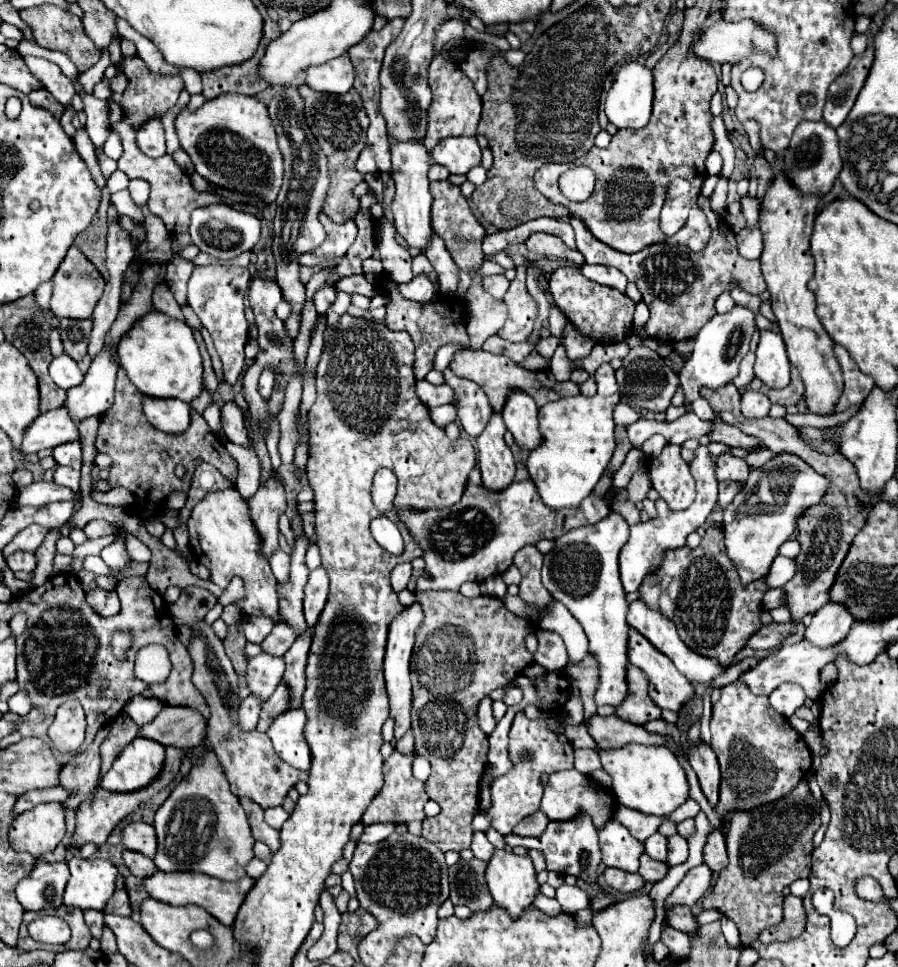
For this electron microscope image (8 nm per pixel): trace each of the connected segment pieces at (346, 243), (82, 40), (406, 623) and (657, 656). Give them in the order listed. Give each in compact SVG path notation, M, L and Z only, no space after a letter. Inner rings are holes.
M321 212L320 222L323 225L327 239L320 247L312 252L306 252L299 256L298 261L300 265L316 266L325 265L332 262L338 256L344 256L348 252L348 248L352 246L354 238L356 238L356 224L354 220L348 220L346 224L334 223L328 216L324 216Z
M42 4L42 6L34 6L34 8L28 8L28 10L20 10L20 18L30 26L32 30L32 36L34 40L44 46L44 48L50 48L50 50L60 50L64 52L72 62L74 66L78 68L78 72L84 72L88 70L92 64L98 62L100 58L100 50L92 44L92 40L84 34L84 28L82 28L82 22L78 16L58 8L58 6L52 6L52 4Z
M414 600L410 606L406 606L396 620L392 620L388 630L388 644L386 644L386 656L384 656L384 678L386 678L386 690L390 698L390 714L396 720L394 726L394 738L400 740L410 730L410 704L412 704L412 690L410 690L410 656L414 648L414 632L422 624L424 612Z
M634 628L628 632L628 660L632 666L644 670L650 680L648 692L660 708L678 712L692 700L696 692L694 686L674 668L668 656L652 648L652 644Z

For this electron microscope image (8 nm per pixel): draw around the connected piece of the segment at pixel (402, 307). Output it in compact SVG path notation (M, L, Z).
M388 276L380 278L380 288L382 294L386 294L390 298L390 302L386 304L386 326L392 330L404 330L412 336L414 346L416 346L416 362L414 362L414 374L418 380L422 380L430 370L432 370L432 362L434 362L434 354L440 346L444 344L460 344L460 346L468 346L468 332L466 332L466 306L464 302L460 302L456 296L448 296L444 300L444 296L438 296L432 302L414 302L404 298L398 292L398 284L394 280L390 280Z

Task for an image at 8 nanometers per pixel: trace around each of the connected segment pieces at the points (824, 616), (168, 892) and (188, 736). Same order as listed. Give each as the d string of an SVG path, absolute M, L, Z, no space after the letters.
M828 602L812 616L812 624L806 628L804 638L818 648L832 648L848 636L852 624L854 618L842 604Z
M156 870L152 876L146 876L142 880L144 890L152 898L172 904L172 906L186 906L186 904L202 906L206 912L210 912L214 918L218 918L226 926L234 924L238 908L240 908L244 896L248 894L248 890L252 888L252 884L254 884L254 880L248 876L238 882L224 882L224 880L210 878L210 876L198 874L198 872L160 872L160 870Z
M164 704L160 714L138 734L156 740L164 746L190 750L204 744L206 728L206 720L194 708Z

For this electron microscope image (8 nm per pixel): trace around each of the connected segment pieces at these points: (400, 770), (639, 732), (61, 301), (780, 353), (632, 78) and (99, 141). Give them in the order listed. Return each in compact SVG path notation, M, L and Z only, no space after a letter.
M392 752L392 756L384 762L384 786L364 812L362 816L364 826L376 822L392 822L392 824L406 824L412 820L422 822L426 818L424 804L428 802L428 796L424 796L424 782L412 776L412 758L414 756L400 756L398 752Z
M594 714L586 722L588 734L596 740L600 748L620 748L628 742L638 742L638 744L664 744L664 738L658 734L646 732L642 726L630 724L620 720L618 716L608 716L602 718Z
M70 246L66 258L62 260L60 268L56 270L54 278L52 278L52 300L50 300L50 308L54 312L56 318L90 318L94 312L96 302L100 300L102 292L104 292L106 280L100 276L100 272L96 270L96 266L80 252L80 248Z
M770 330L760 332L754 374L768 388L786 388L790 384L790 360L780 334Z
M628 62L618 70L616 80L606 96L606 116L616 128L634 128L634 130L644 128L652 112L652 96L654 96L652 70L636 62Z
M78 78L72 80L76 92L80 94L82 102L84 102L84 112L88 116L88 122L86 122L86 132L90 134L90 140L94 142L94 146L102 146L110 134L110 124L108 124L108 106L104 100L98 100L94 98L92 94L84 92L82 90L82 84Z

